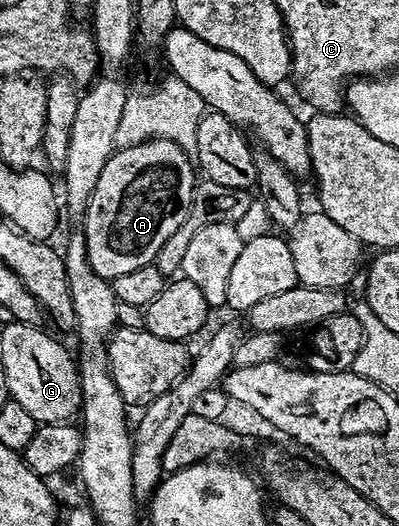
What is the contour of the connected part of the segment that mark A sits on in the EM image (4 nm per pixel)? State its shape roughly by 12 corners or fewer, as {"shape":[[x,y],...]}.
{"shape":[[179,144],[123,146],[83,221],[107,279],[154,265],[199,174]]}

